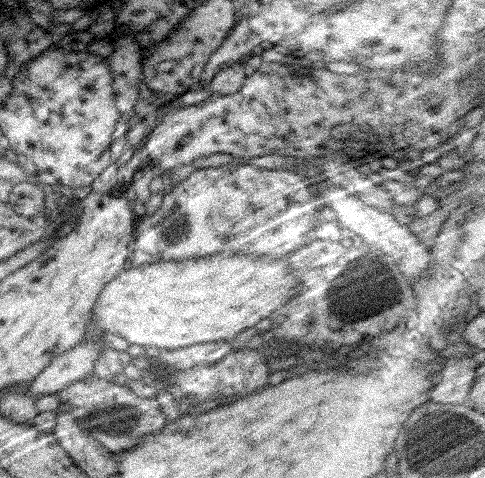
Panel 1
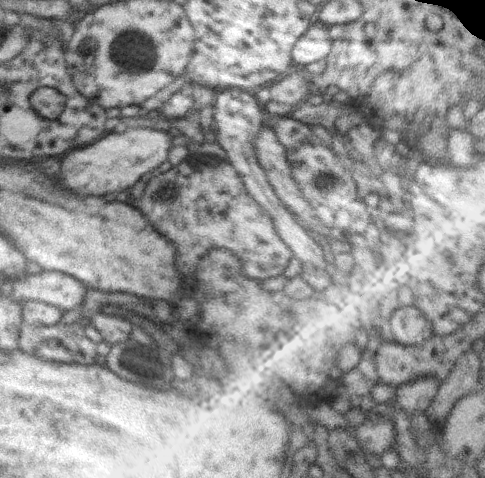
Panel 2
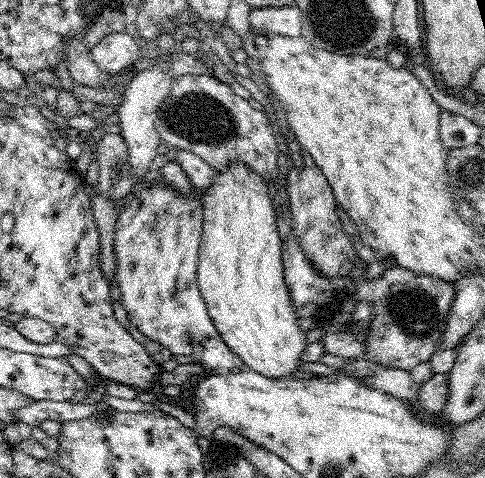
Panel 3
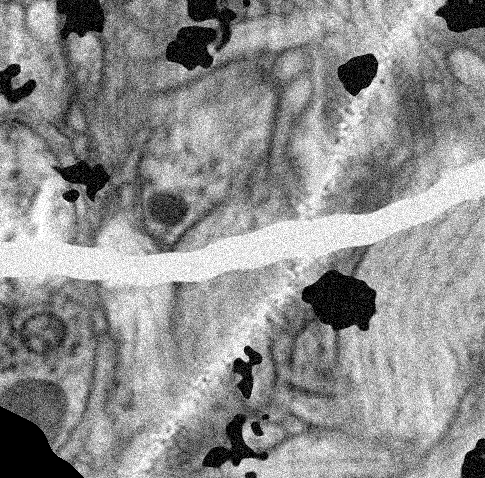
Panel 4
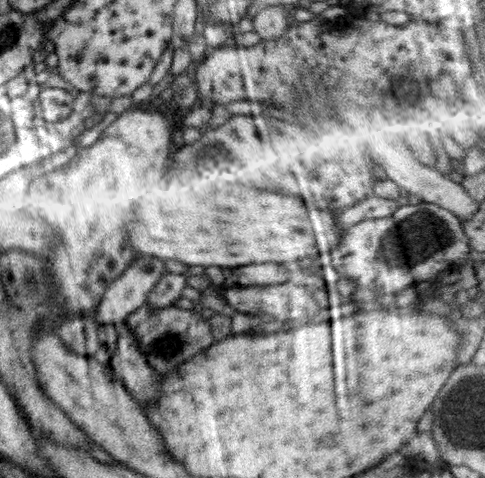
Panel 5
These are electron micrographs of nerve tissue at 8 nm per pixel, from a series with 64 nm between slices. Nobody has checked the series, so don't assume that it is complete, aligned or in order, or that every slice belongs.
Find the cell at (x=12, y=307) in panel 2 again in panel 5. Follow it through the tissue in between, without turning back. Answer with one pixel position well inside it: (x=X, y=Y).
(x=134, y=373)

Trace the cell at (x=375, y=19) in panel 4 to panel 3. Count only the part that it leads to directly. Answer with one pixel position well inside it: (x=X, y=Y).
(x=116, y=53)

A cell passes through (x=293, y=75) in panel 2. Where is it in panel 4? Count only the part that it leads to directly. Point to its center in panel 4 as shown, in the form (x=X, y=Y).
(x=85, y=49)

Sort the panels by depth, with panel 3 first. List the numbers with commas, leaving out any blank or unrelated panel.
3, 1, 5, 4, 2

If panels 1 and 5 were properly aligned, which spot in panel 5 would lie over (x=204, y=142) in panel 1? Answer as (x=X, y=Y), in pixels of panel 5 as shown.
(x=246, y=89)

